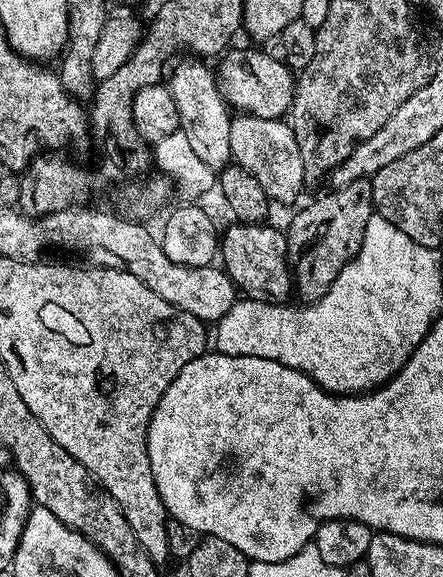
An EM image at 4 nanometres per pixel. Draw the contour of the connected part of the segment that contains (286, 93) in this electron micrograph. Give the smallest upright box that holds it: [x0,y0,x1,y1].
[214,47,296,120]

